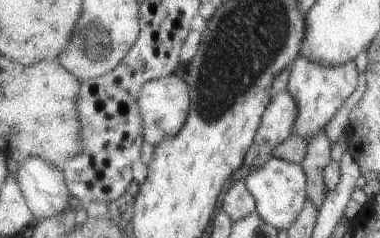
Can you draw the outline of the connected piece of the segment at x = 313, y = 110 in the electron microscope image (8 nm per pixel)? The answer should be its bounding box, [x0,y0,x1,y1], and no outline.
[287,56,360,140]

